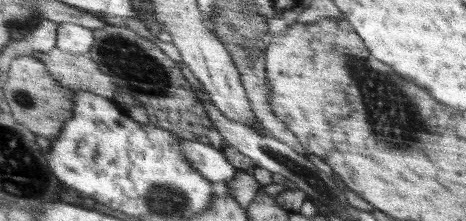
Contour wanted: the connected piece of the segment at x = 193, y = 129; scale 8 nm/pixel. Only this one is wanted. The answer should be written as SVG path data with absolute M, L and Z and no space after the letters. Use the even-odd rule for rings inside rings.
M108 25L94 31L94 45L88 56L98 64L100 72L110 76L118 84L118 88L131 94L144 96L170 96L170 104L160 104L158 115L164 114L164 120L150 120L158 128L178 134L187 141L196 141L212 146L220 154L224 154L228 162L237 170L253 170L257 164L242 154L236 147L228 144L226 139L212 126L212 120L204 105L196 99L193 86L182 75L180 64L168 57L160 48L146 38L141 38L135 31L125 26ZM168 116L172 121L166 122Z

